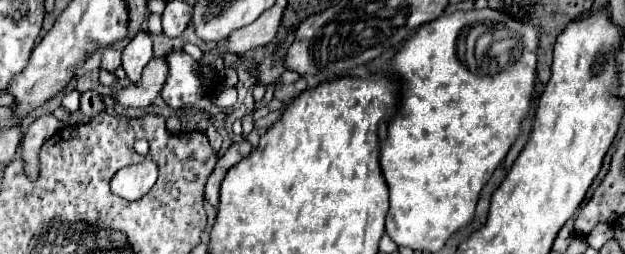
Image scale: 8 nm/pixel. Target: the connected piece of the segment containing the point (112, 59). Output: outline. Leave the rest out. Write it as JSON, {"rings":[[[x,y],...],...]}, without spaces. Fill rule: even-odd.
{"rings":[[[109,46],[107,50],[103,50],[103,56],[101,56],[101,66],[109,72],[115,72],[115,68],[121,64],[121,52],[115,50],[113,46]]]}

